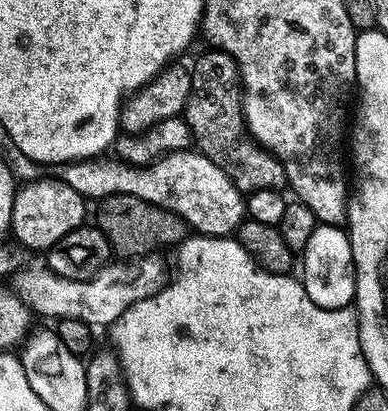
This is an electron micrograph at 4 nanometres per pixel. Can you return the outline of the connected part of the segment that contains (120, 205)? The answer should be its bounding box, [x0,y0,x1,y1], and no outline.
[96,193,187,261]

